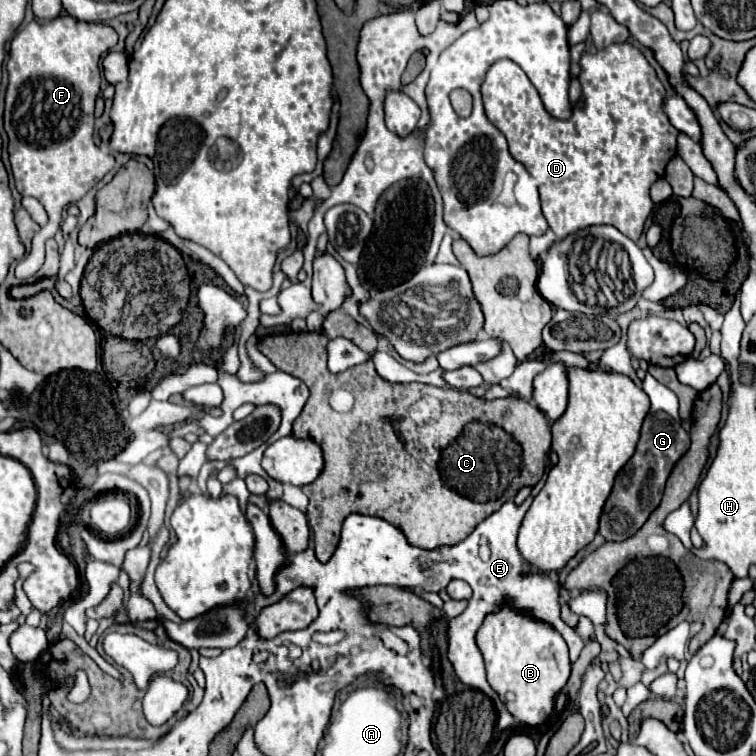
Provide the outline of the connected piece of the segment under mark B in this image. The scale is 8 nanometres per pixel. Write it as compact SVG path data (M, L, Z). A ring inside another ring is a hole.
M504 607L484 619L476 643L484 655L488 683L512 717L524 725L542 725L554 709L554 697L570 677L570 659L564 639L550 625ZM506 693L512 693L514 699L508 701Z

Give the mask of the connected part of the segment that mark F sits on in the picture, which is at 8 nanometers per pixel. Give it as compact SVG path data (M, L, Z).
M56 17L48 23L28 23L10 43L8 69L8 91L4 109L4 129L8 133L8 159L12 175L16 179L16 189L20 195L36 197L50 215L48 225L44 225L32 239L30 253L16 265L16 277L28 281L44 265L44 241L54 237L60 227L62 211L72 203L82 199L112 167L114 157L102 153L94 143L94 101L100 93L100 59L118 41L112 27L102 23L84 23L74 17Z

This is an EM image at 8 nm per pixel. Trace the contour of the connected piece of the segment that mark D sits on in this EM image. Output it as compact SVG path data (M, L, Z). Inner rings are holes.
M614 43L594 55L584 53L580 65L582 73L578 79L582 85L582 107L574 109L572 117L566 121L548 115L536 87L530 83L526 73L508 59L496 61L486 73L482 83L484 109L488 119L506 135L512 157L524 163L528 173L540 183L542 211L558 239L584 227L612 225L632 241L638 241L654 207L650 185L664 177L668 161L676 155L676 137L680 131L676 131L664 113L664 85L644 53L634 45Z

